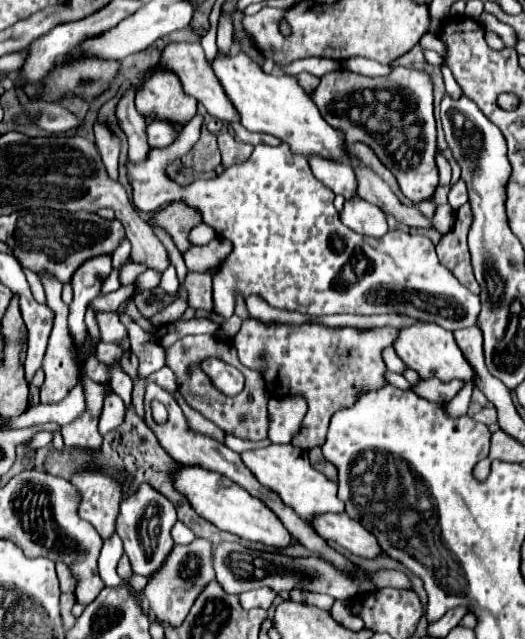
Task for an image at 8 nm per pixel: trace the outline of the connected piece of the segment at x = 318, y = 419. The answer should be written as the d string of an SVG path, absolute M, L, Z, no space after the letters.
M246 320L234 338L234 348L244 366L258 370L264 376L272 396L306 396L308 412L294 444L308 450L312 446L322 446L332 414L342 406L352 406L360 388L370 392L386 386L382 350L394 344L396 334L398 330L390 326L360 332L356 328L328 328L322 324L294 326Z

